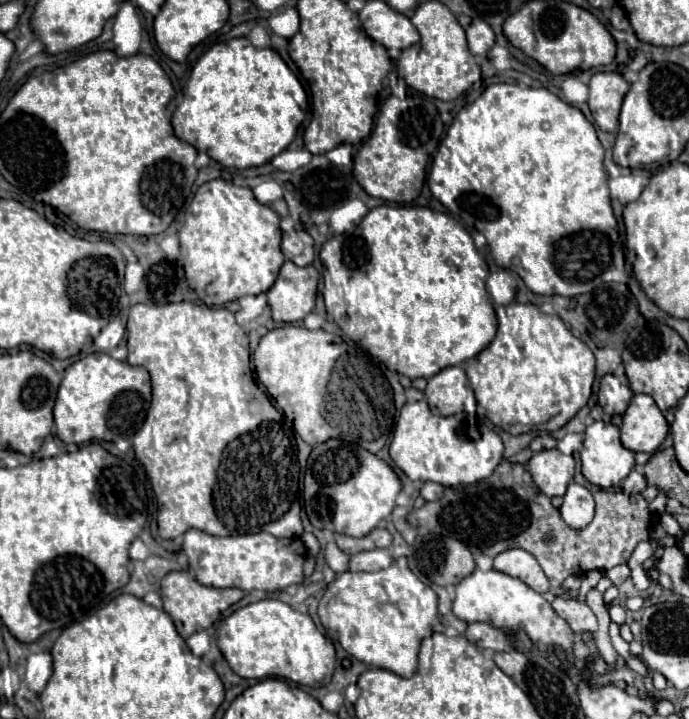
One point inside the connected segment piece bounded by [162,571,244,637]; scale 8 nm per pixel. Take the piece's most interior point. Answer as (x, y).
(192, 606)

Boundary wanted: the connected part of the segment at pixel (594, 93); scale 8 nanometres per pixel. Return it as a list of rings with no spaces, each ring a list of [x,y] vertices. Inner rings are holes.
[[[596,73],[590,79],[588,105],[596,125],[602,131],[618,131],[618,115],[622,99],[628,91],[628,83],[620,73]]]

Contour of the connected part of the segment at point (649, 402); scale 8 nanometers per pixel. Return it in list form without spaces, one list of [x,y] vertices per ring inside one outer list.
[[[634,395],[620,429],[620,441],[626,449],[654,453],[668,433],[668,423],[650,395]]]

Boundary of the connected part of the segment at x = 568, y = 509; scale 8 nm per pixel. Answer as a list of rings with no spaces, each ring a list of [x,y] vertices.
[[[570,483],[568,491],[564,495],[564,503],[560,507],[560,515],[566,521],[566,525],[574,531],[580,531],[584,527],[590,525],[592,517],[594,517],[594,499],[592,493],[578,485],[578,483]]]

